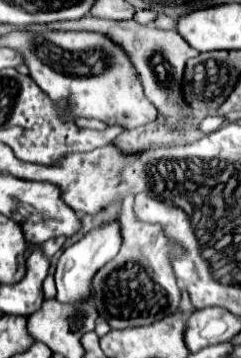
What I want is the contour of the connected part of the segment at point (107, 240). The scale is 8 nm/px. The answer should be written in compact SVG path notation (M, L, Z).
M117 221L93 229L81 241L77 241L71 247L67 247L63 251L63 255L59 257L59 263L57 263L57 273L55 273L57 297L55 299L65 303L65 305L79 305L79 303L87 301L89 295L91 295L91 279L93 279L93 275L107 261L111 261L119 253L119 247L121 247L121 233L119 233L119 223Z

